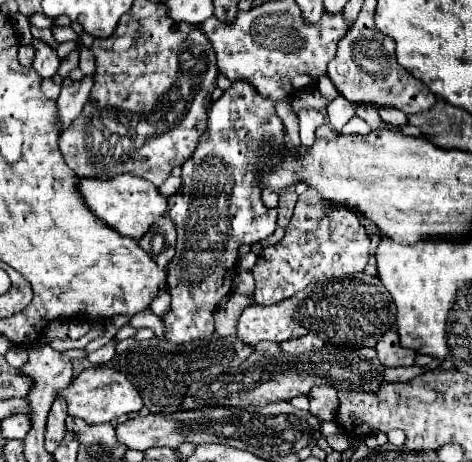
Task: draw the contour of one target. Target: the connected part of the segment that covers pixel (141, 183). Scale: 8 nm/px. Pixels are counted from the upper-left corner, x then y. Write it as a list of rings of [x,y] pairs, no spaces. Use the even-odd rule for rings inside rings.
[[[123,173],[123,175],[115,177],[113,181],[81,179],[79,193],[81,193],[81,197],[87,201],[87,205],[91,207],[91,211],[99,219],[103,219],[117,233],[129,235],[129,237],[133,237],[137,241],[155,225],[155,221],[159,217],[167,215],[167,211],[169,211],[167,197],[161,195],[159,189],[153,183],[145,181],[143,177],[131,175],[131,173]]]

